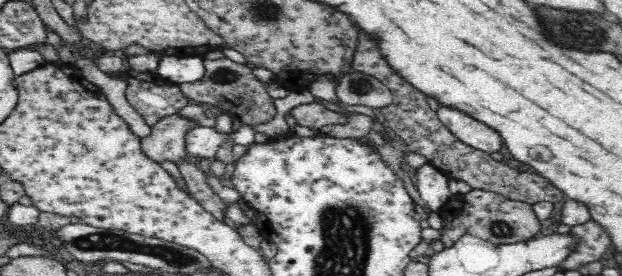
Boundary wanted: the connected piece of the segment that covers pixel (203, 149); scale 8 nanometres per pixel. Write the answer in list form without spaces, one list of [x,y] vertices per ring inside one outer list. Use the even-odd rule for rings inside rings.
[[[194,126],[184,132],[184,152],[200,156],[200,158],[214,158],[218,148],[222,146],[224,140],[232,140],[234,144],[242,146],[252,146],[254,144],[254,130],[244,128],[238,134],[232,134],[232,138],[224,138],[222,134],[208,130],[206,126]]]

